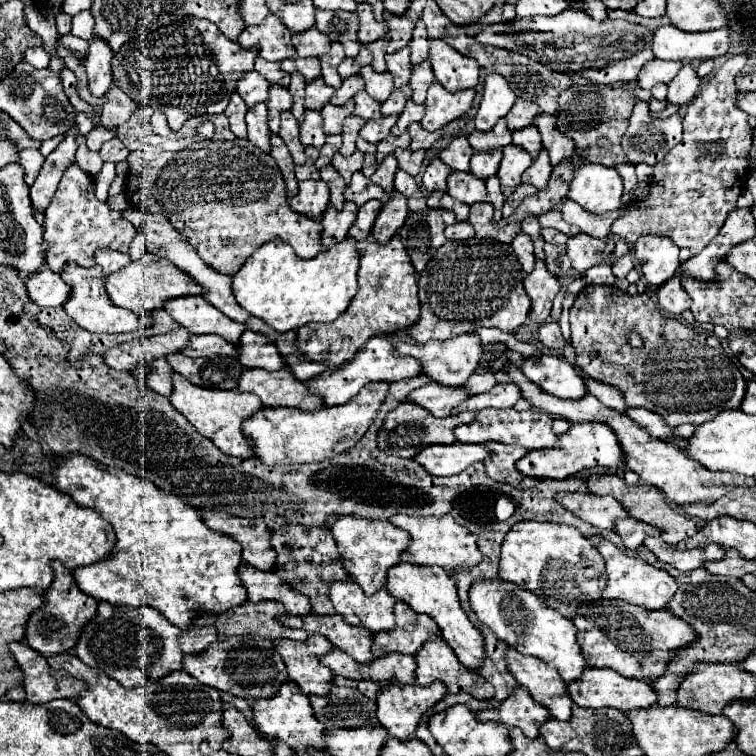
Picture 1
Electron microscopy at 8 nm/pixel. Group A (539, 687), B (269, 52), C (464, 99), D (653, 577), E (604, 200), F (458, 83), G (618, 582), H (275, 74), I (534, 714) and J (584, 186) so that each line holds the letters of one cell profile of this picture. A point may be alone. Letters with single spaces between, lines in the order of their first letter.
A
B
C
D G
E J
F
H
I

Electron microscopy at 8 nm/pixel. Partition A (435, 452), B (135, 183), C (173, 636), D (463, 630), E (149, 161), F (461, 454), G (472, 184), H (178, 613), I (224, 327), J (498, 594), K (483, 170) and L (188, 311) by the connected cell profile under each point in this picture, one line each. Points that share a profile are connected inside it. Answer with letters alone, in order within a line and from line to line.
A F
B E
C
D
G
H
I L
J
K

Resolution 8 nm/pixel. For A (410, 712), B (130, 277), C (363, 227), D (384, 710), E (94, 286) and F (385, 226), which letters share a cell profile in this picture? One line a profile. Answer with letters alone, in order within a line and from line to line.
A D
B
C
E
F

